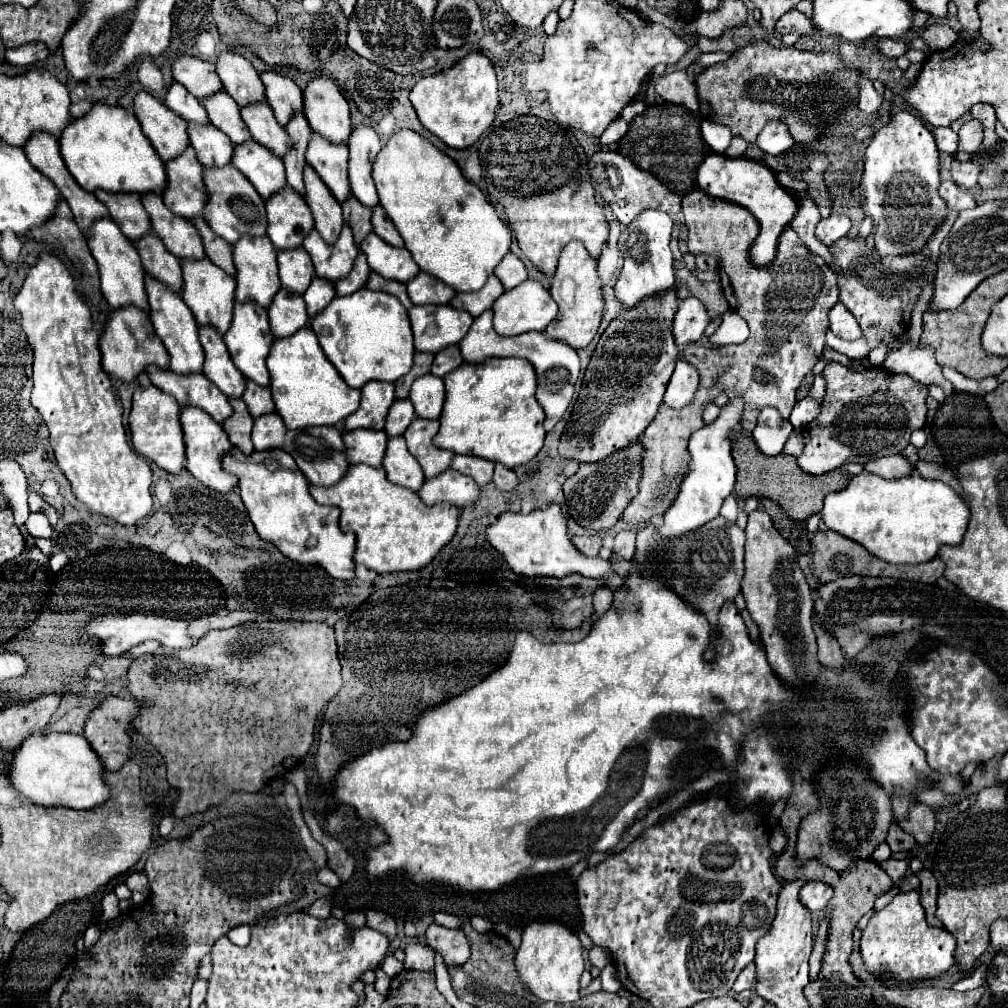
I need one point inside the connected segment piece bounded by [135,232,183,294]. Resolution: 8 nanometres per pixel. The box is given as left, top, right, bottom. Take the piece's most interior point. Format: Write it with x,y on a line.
159,263

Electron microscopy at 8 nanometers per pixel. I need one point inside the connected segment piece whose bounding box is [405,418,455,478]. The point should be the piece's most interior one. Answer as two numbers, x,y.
433,460

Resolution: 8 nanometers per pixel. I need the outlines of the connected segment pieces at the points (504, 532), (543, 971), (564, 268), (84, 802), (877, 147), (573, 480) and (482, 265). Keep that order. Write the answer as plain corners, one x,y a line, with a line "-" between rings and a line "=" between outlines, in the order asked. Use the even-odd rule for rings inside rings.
551,504
541,510
533,510
531,514
521,512
505,512
499,516
495,524
487,528
487,538
491,546
503,554
505,562
515,574
521,576
555,576
563,578
567,574
581,574
585,578
599,578
605,580
607,588
621,588
623,578
611,570
609,560
601,558
587,558
581,554
567,534
567,518
561,512
559,504
=
533,922
523,930
523,942
515,956
515,966
519,978
525,986
541,1000
567,1004
577,1002
579,996
579,978
585,970
583,962
583,948
569,928
557,922
=
569,242
559,256
557,274
551,282
551,296
559,304
559,314
545,328
545,334
549,338
561,340
573,348
589,346
589,342
595,338
595,334
599,330
601,314
603,314
603,298
601,298
599,288
601,288
601,284
599,284
599,276
597,276
597,262
587,254
587,250
581,242
=
39,732
27,736
17,750
11,750
11,764
7,770
11,788
37,806
65,806
73,810
87,810
103,804
109,790
103,782
103,766
89,742
79,734
67,732
=
901,110
897,112
889,124
885,124
871,140
865,150
865,170
861,178
863,188
863,210
873,220
873,240
875,250
881,258
907,256
913,252
921,252
927,240
933,236
937,226
947,218
947,204
939,198
939,150
935,146
935,138
931,130
925,126
921,118
913,112
=
639,440
631,442
623,450
615,450
615,454
607,456
603,462
581,464
579,472
567,478
563,484
563,492
567,498
569,514
577,524
593,530
609,530
615,526
631,498
639,492
639,478
643,472
643,444
=
413,130
395,132
373,164
381,206
397,226
419,268
457,292
485,286
511,248
511,230
499,220
483,192
469,182
457,162

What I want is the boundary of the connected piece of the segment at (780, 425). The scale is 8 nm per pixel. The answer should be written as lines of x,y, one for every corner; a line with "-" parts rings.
763,408
757,420
757,428
753,430
753,440
763,454
777,456
781,454
791,432
791,422
781,418
781,414
775,408

